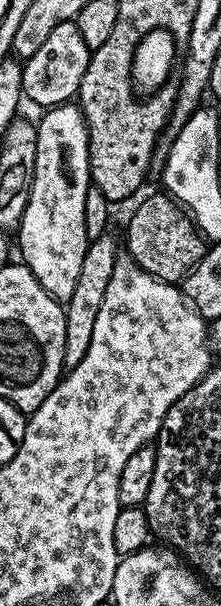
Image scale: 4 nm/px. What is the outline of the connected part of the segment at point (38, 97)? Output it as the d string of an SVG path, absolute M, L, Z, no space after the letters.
M77 21L56 24L52 32L40 44L40 49L25 59L22 68L22 92L27 103L35 102L41 108L61 106L69 103L77 95L80 80L84 80L84 72L88 72L88 60L92 51L84 44L84 36L80 36Z

